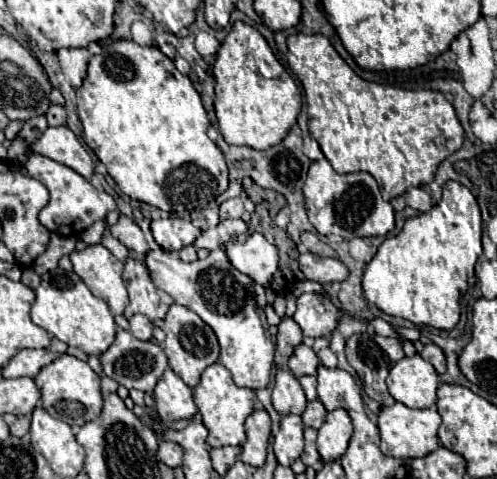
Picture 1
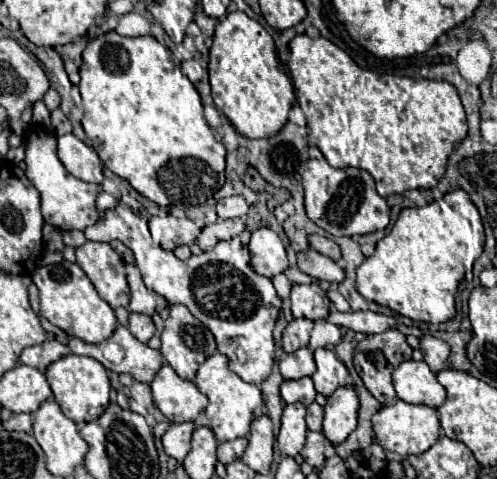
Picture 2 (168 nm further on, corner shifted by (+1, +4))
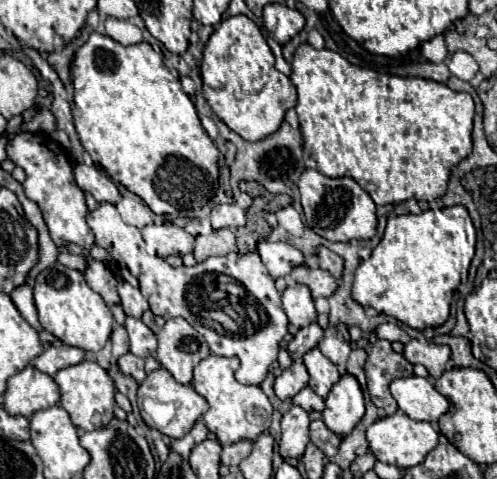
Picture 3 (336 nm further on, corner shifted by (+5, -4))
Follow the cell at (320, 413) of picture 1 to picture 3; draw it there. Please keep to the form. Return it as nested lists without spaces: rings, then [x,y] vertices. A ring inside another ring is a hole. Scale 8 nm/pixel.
[[[312,420],[310,422],[310,440],[312,444],[316,444],[328,458],[332,458],[338,452],[338,444],[340,444],[340,436],[332,434],[326,424],[322,420]]]

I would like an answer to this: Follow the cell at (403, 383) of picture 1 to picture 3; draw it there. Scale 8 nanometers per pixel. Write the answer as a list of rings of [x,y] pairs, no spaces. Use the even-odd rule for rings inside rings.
[[[420,376],[396,378],[390,384],[390,392],[398,402],[398,410],[408,414],[412,420],[426,420],[436,424],[450,406],[448,400],[434,388],[434,384]]]

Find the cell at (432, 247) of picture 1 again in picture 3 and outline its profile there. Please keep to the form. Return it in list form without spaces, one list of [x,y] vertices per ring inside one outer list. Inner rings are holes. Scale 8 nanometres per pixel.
[[[464,206],[428,209],[422,214],[390,216],[386,232],[380,244],[372,250],[372,256],[356,268],[352,298],[362,306],[372,306],[376,312],[392,316],[402,324],[424,330],[442,326],[450,314],[450,302],[460,283],[467,282],[468,271],[475,255],[476,230],[468,210]]]

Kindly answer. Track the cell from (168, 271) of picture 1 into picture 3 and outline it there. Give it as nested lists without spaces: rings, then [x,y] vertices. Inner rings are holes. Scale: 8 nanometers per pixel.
[[[100,204],[94,212],[88,214],[86,220],[96,236],[96,246],[108,250],[114,260],[126,264],[128,270],[138,278],[140,292],[148,300],[150,310],[156,316],[162,316],[164,320],[182,316],[196,332],[200,332],[206,338],[212,354],[228,356],[228,358],[236,356],[240,360],[240,368],[236,372],[236,380],[240,384],[254,384],[254,386],[262,384],[262,380],[266,378],[266,374],[270,370],[270,364],[278,356],[280,340],[288,332],[288,328],[286,328],[288,318],[282,310],[280,292],[274,288],[274,280],[270,278],[266,266],[262,264],[262,260],[256,252],[250,252],[250,254],[230,252],[228,256],[210,256],[208,260],[204,260],[192,268],[186,268],[186,266],[172,268],[164,258],[150,256],[144,250],[144,240],[142,240],[140,230],[134,226],[128,226],[120,218],[120,214],[116,212],[116,208],[112,204]]]

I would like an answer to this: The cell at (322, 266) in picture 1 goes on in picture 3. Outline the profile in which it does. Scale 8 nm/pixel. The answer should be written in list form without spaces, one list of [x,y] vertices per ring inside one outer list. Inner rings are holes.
[[[296,266],[290,274],[296,282],[300,284],[306,284],[312,292],[312,298],[318,298],[318,296],[330,296],[334,294],[334,290],[338,288],[338,282],[332,278],[330,272],[324,272],[322,268],[308,268],[308,266]]]

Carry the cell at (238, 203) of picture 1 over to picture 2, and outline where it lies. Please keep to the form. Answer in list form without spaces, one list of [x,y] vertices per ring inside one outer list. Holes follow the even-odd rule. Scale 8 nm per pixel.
[[[230,196],[230,198],[222,198],[216,204],[216,212],[220,218],[246,218],[248,214],[248,204],[242,196]]]

